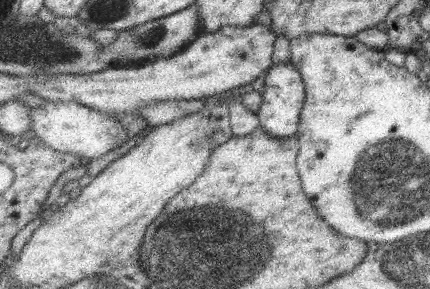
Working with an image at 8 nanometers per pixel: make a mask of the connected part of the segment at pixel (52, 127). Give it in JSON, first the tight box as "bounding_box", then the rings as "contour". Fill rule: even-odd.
{"bounding_box":[31,100,128,162],"contour":[[[46,100],[41,107],[32,108],[32,115],[34,121],[31,133],[33,136],[39,137],[59,152],[82,156],[85,162],[101,158],[103,154],[119,148],[128,140],[128,131],[123,128],[121,122],[73,100],[68,102]]]}

